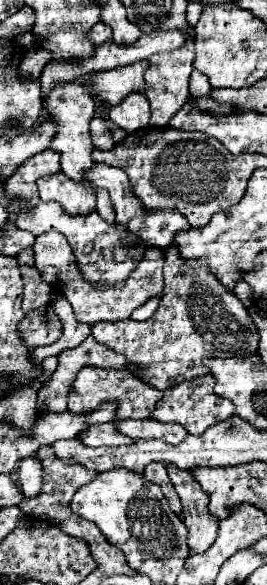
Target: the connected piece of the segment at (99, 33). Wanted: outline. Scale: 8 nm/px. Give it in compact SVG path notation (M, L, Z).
M99 22L99 24L95 24L95 26L91 28L89 38L91 38L95 44L105 44L105 42L109 42L109 40L113 38L113 32L111 32L111 28L109 28L105 22Z

